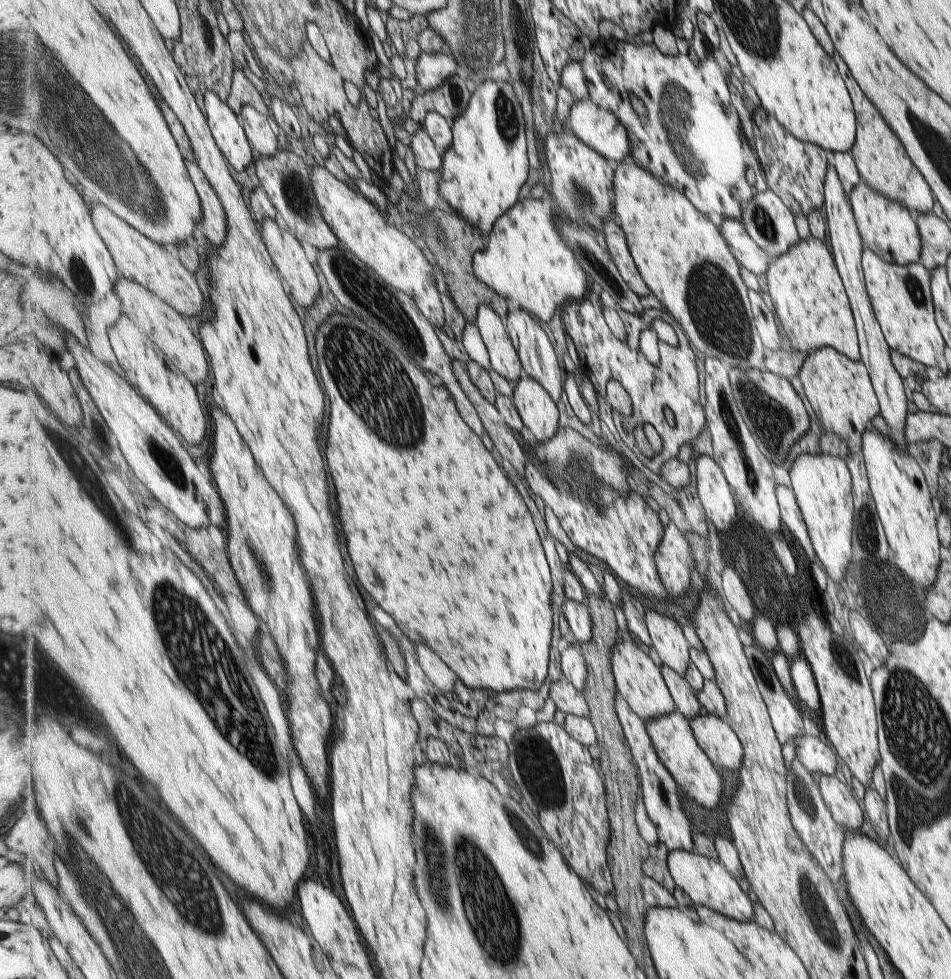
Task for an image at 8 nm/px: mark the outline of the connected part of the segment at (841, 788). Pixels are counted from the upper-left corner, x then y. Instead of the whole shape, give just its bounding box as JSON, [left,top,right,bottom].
[817,775,863,832]

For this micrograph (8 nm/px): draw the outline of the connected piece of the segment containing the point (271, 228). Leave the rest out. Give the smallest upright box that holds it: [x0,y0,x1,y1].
[262,218,321,309]

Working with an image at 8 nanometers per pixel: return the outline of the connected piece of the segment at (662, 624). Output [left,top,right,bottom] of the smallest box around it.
[645,609,690,677]

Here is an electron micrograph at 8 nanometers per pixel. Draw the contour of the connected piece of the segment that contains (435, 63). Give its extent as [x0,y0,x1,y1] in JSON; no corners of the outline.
[415,51,457,92]

